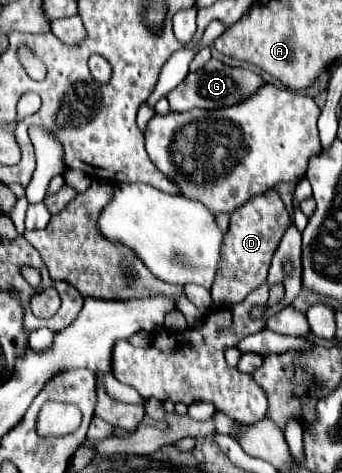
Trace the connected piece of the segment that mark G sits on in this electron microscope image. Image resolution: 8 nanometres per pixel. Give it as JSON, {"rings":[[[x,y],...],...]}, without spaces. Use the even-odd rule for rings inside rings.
{"rings":[[[211,59],[205,67],[201,67],[195,73],[189,73],[183,83],[179,83],[169,95],[167,101],[171,105],[171,111],[191,111],[195,107],[199,109],[221,109],[231,107],[235,103],[241,103],[249,95],[253,95],[263,85],[263,79],[255,75],[249,69],[235,69],[227,67],[217,59]]]}

